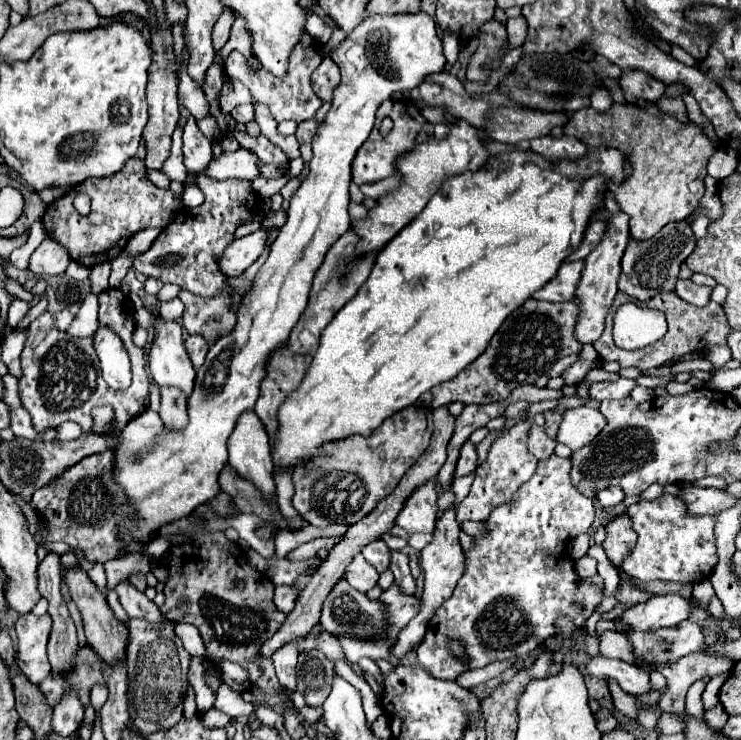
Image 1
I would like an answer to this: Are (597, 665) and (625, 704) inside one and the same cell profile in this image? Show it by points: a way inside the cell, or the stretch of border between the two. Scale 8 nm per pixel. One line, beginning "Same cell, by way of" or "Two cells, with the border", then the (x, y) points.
Two cells, with the border (608, 682), (616, 681), (618, 683), (618, 686), (621, 686), (621, 689), (624, 692), (627, 692), (628, 694), (635, 696)

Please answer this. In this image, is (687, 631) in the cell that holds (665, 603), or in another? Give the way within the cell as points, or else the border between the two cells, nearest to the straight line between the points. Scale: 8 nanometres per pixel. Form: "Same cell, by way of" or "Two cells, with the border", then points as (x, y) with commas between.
Two cells, with the border (626, 628), (648, 631), (651, 629), (658, 629), (661, 627), (675, 626), (676, 624), (679, 624), (680, 622), (683, 622), (684, 620), (688, 619)

